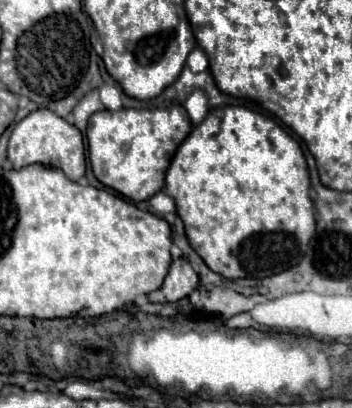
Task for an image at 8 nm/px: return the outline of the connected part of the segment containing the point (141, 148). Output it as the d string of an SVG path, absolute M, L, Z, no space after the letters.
M182 104L156 110L122 108L116 112L96 112L92 114L86 132L92 170L104 186L114 188L126 198L134 202L148 200L164 188L166 168L176 148L190 130L192 122L190 118L186 118L186 110L182 110Z

